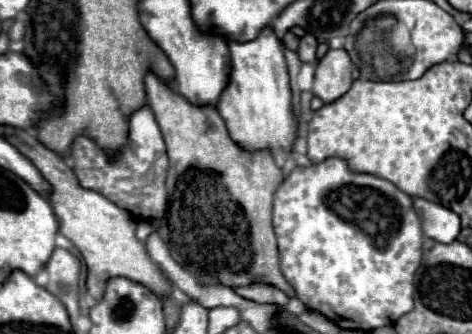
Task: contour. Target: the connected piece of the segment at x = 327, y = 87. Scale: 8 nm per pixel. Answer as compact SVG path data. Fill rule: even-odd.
M328 50L316 66L312 92L324 102L338 100L352 84L352 60L346 50Z

